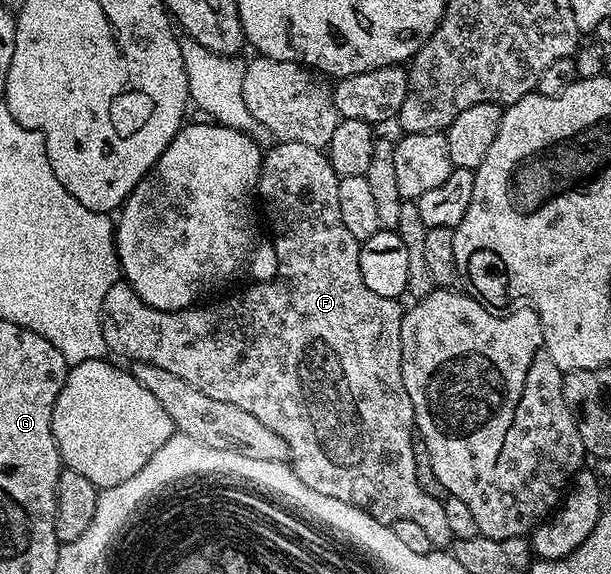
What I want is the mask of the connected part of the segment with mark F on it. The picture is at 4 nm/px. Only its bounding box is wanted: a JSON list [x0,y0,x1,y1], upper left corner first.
[100,140,454,548]

